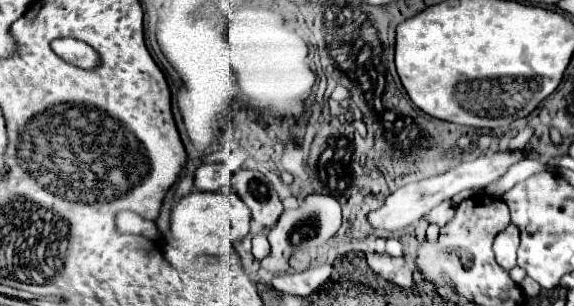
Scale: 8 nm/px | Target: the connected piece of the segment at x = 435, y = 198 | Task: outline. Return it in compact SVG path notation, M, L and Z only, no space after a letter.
M506 135L500 138L500 147L495 155L481 155L481 157L475 157L475 159L469 159L469 161L463 161L459 163L457 167L453 167L451 171L443 173L443 175L437 175L437 177L431 177L431 179L423 179L423 181L417 181L415 185L403 185L401 189L393 191L387 199L385 199L385 205L377 211L373 211L369 215L369 223L377 229L389 229L389 231L395 231L395 229L405 229L413 223L417 223L423 215L427 215L433 207L437 207L439 203L443 203L445 199L451 199L453 195L461 193L461 191L481 191L485 189L485 185L489 185L491 181L499 179L513 163L521 161L521 151L515 151L515 153L507 153L507 145L511 138Z

